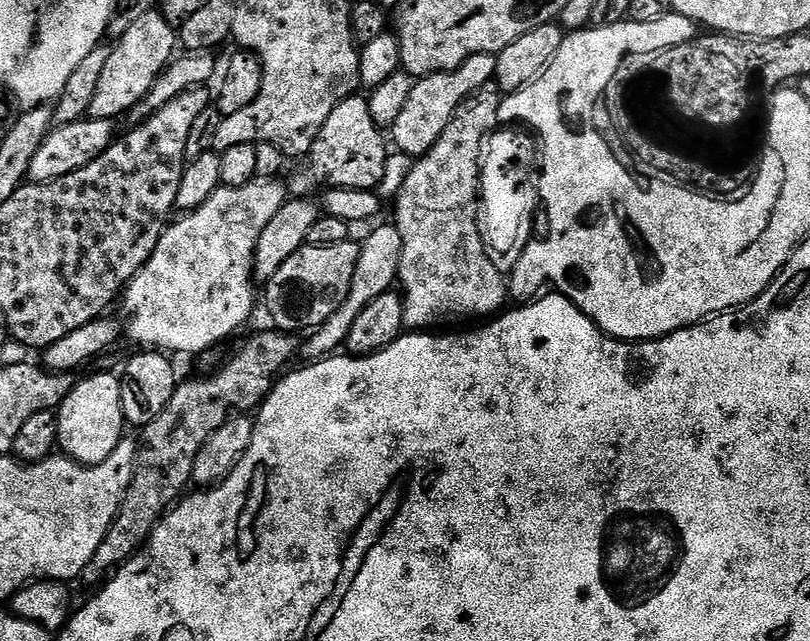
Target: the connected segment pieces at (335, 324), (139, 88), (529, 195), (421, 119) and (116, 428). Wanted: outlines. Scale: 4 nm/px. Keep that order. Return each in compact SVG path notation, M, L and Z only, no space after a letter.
M395 223L378 225L360 244L358 266L354 266L354 282L350 282L350 294L346 294L346 302L342 302L342 306L338 306L338 310L303 341L302 356L305 356L305 361L322 360L345 347L350 326L354 326L354 318L358 318L358 314L362 314L362 310L366 310L366 306L378 298L378 294L386 294L397 287L401 262L402 234L396 229Z
M147 12L138 18L138 22L134 22L134 26L130 26L130 30L126 30L126 34L122 34L120 40L111 45L111 50L110 59L98 81L98 91L94 93L94 102L90 102L88 116L93 120L106 118L119 121L123 112L124 115L131 113L132 108L146 98L161 72L177 55L178 32L169 24L163 12Z
M497 130L488 135L481 163L481 199L477 213L479 232L485 237L488 257L505 276L512 272L522 250L531 240L532 218L536 208L538 210L534 172L532 176L532 166L535 158L536 161L538 158L538 146L533 135L519 136L512 131L516 130Z
M478 54L462 62L462 66L458 66L453 72L439 72L433 76L419 77L414 90L410 90L410 99L406 101L406 107L402 109L402 114L398 114L398 122L391 126L391 143L399 151L414 158L424 156L434 146L434 142L442 138L442 130L450 126L450 118L454 118L462 101L470 94L474 94L474 90L486 86L486 82L493 80L495 74L495 55Z
M96 372L85 380L77 379L68 397L60 403L56 412L56 425L59 451L68 459L77 460L79 464L106 462L106 458L114 454L114 450L126 436L119 375Z

